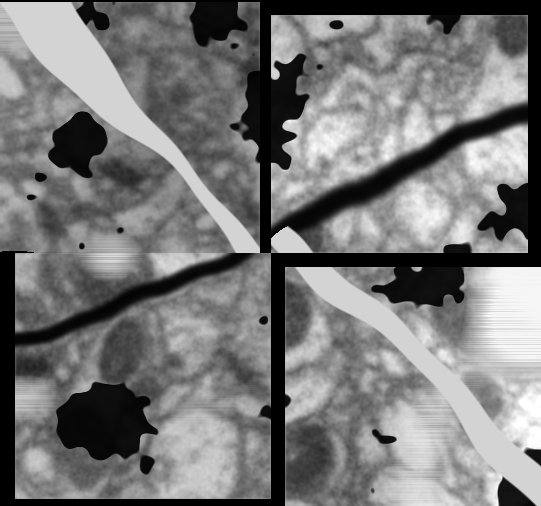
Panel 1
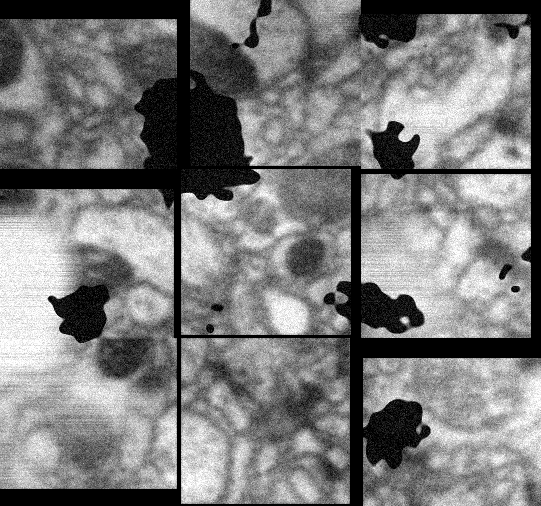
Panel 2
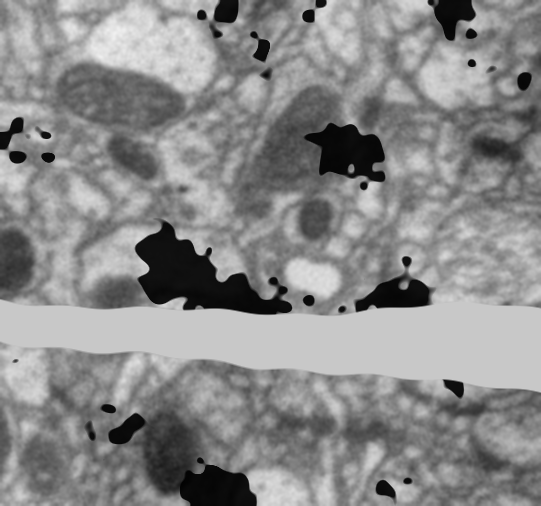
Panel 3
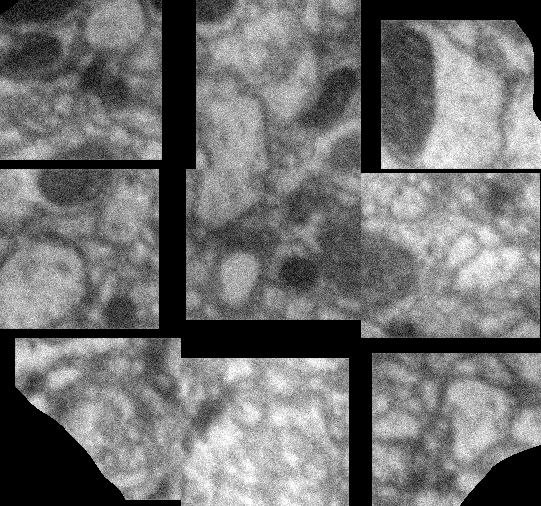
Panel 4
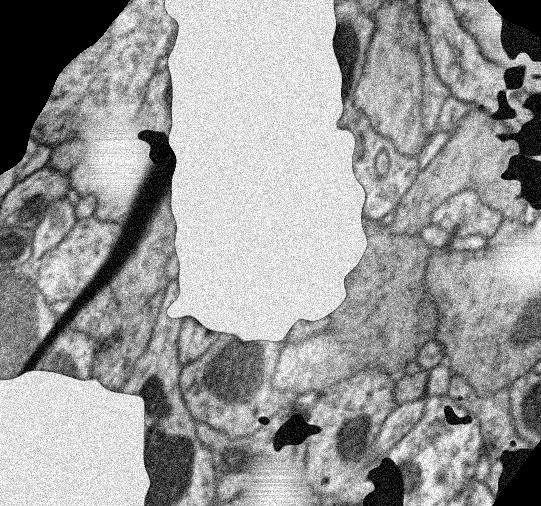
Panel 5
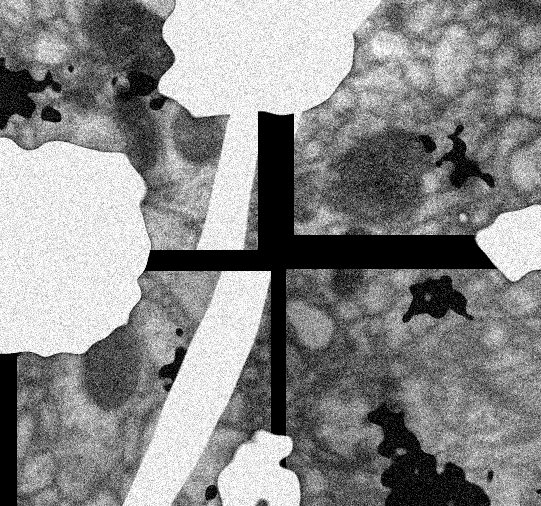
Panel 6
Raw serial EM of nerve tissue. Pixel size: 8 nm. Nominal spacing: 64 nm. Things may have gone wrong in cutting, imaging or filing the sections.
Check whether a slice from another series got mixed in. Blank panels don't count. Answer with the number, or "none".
5

